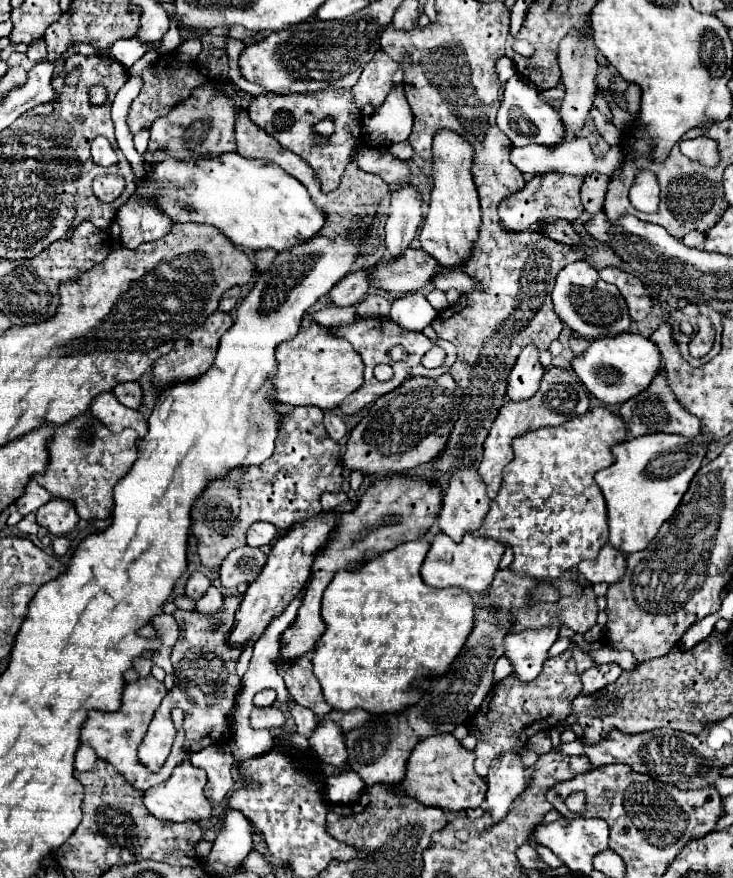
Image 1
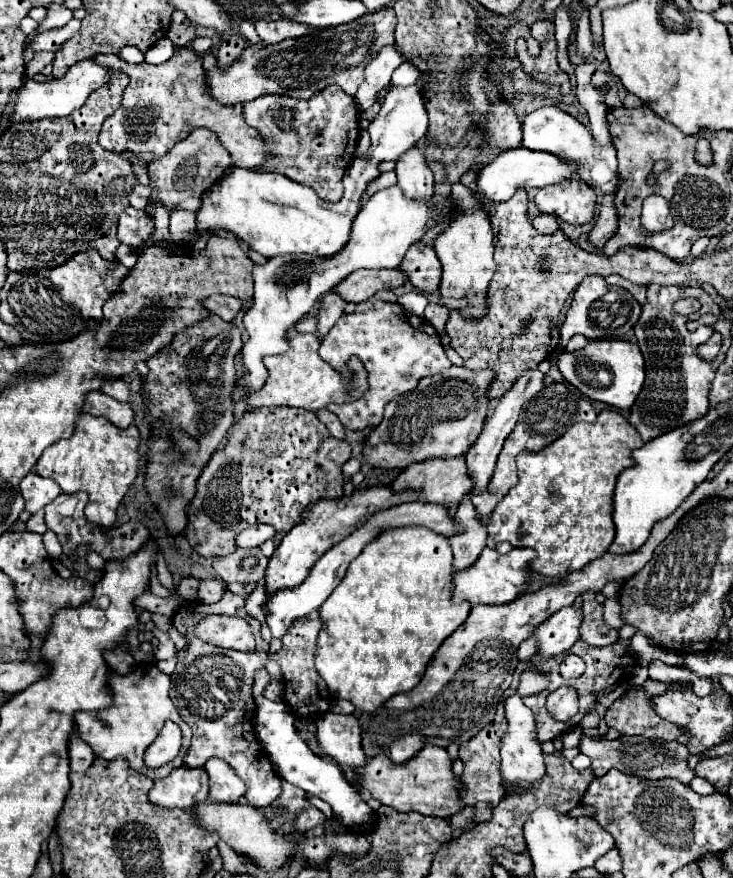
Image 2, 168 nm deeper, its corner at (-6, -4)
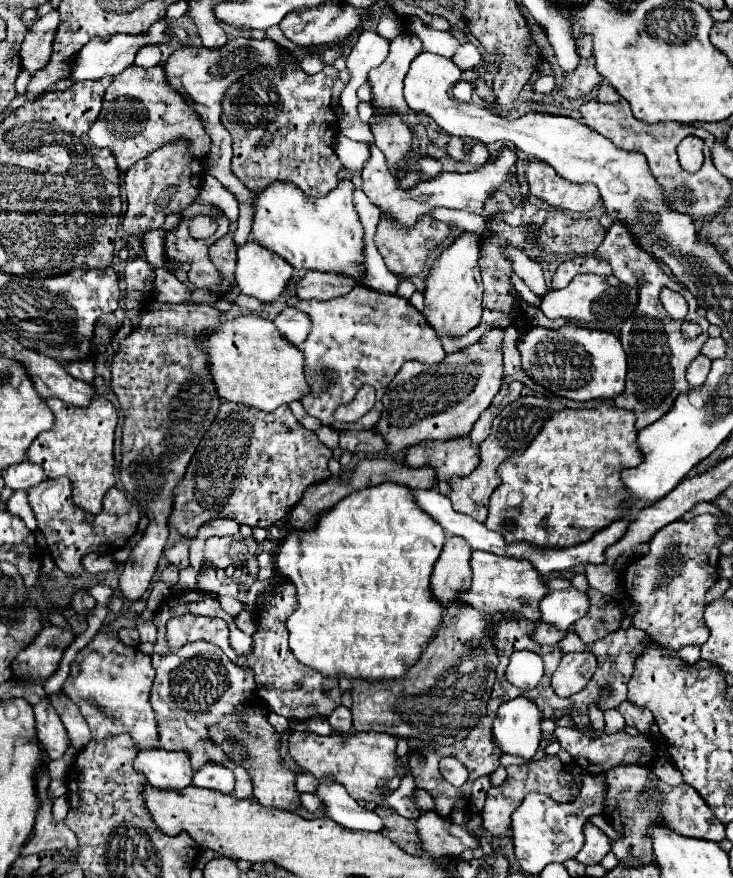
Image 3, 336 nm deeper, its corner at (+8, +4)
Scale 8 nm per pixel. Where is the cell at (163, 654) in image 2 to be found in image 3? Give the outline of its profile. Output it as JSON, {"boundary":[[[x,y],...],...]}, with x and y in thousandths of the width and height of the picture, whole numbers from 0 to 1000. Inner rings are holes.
{"boundary":[[[187,700],[187,703],[184,703],[184,712],[187,712],[190,721],[192,721],[192,730],[211,732],[211,728],[214,728],[214,716],[211,716],[209,707],[195,707],[192,700]]]}

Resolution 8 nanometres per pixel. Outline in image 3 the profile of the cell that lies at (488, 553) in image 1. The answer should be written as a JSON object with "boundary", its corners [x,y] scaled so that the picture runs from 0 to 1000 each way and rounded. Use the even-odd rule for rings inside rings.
{"boundary":[[[645,628],[643,648],[645,648],[645,666],[637,675],[626,678],[634,687],[643,687],[648,694],[667,700],[686,698],[686,700],[705,700],[724,707],[735,705],[735,687],[749,675],[749,671],[741,657],[722,639],[703,639],[700,634]]]}

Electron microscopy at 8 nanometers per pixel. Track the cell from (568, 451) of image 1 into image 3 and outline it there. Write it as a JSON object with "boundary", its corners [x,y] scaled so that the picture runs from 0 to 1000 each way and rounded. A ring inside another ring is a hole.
{"boundary":[[[839,461],[760,468],[711,521],[697,521],[681,530],[686,550],[670,564],[662,600],[683,607],[692,618],[719,616],[733,623],[776,623],[804,616],[814,605],[844,593],[864,573],[858,557],[853,557],[847,548],[847,536],[869,532],[877,525],[877,516],[869,507],[866,479],[866,470],[842,466]]]}

